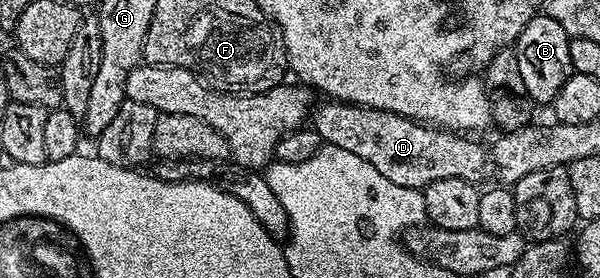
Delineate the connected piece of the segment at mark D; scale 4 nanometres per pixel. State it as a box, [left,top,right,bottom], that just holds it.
[312,100,492,190]

